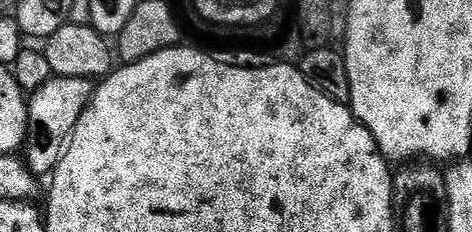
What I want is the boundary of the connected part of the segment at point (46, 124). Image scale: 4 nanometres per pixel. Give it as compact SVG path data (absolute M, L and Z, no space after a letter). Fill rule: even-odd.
M59 77L49 78L34 95L31 94L28 104L29 131L24 146L24 160L35 176L44 177L51 174L61 157L63 145L73 132L73 127L80 114L86 108L92 93L85 85L82 77Z

